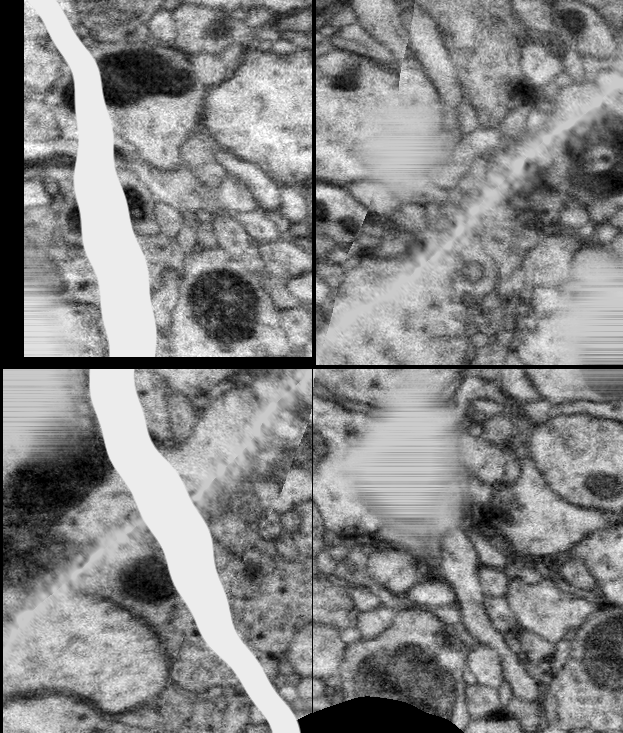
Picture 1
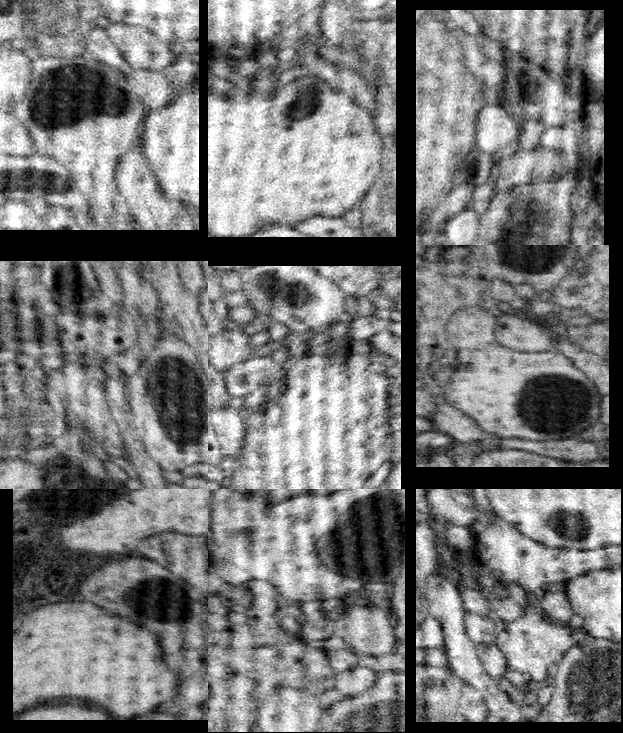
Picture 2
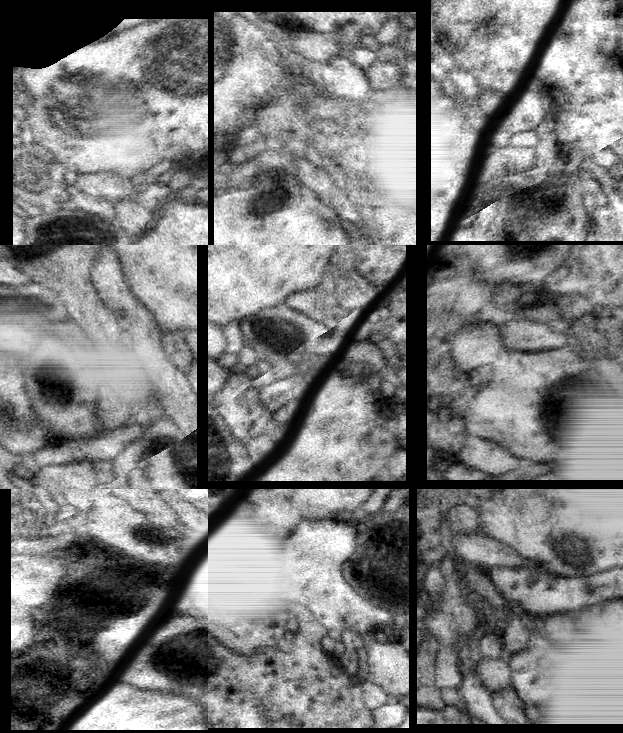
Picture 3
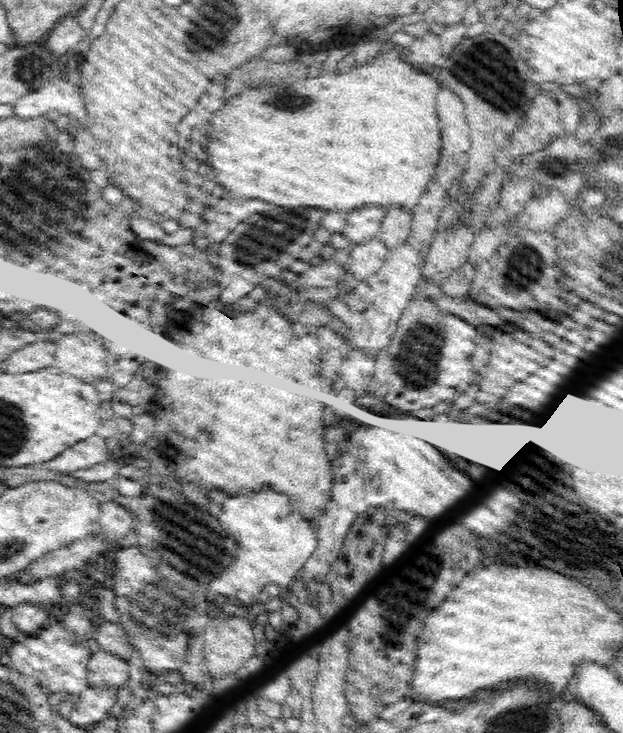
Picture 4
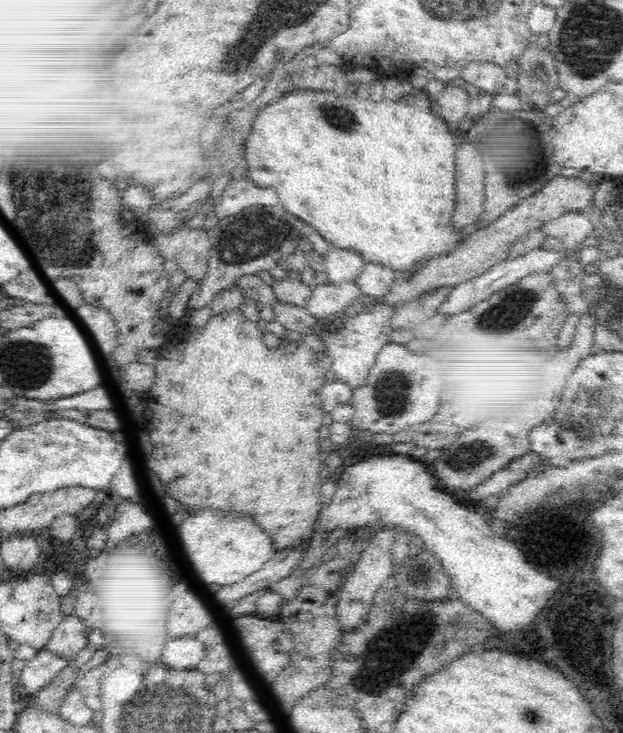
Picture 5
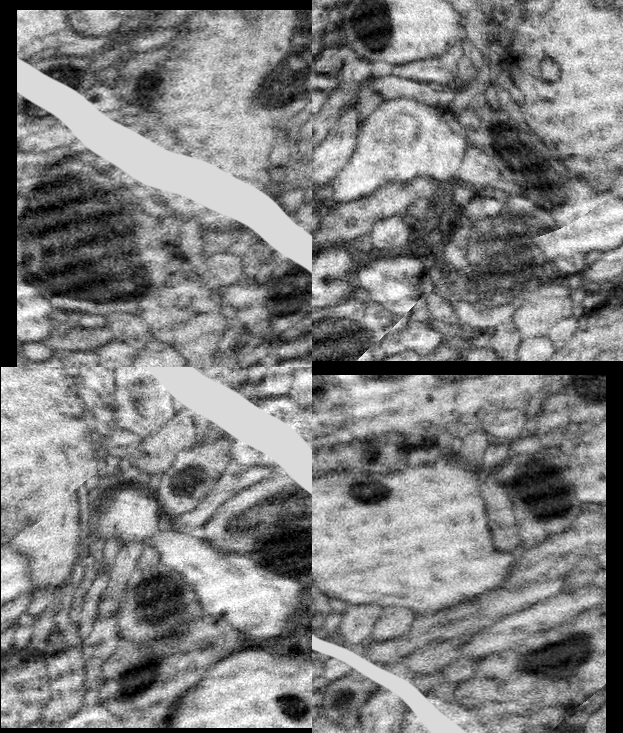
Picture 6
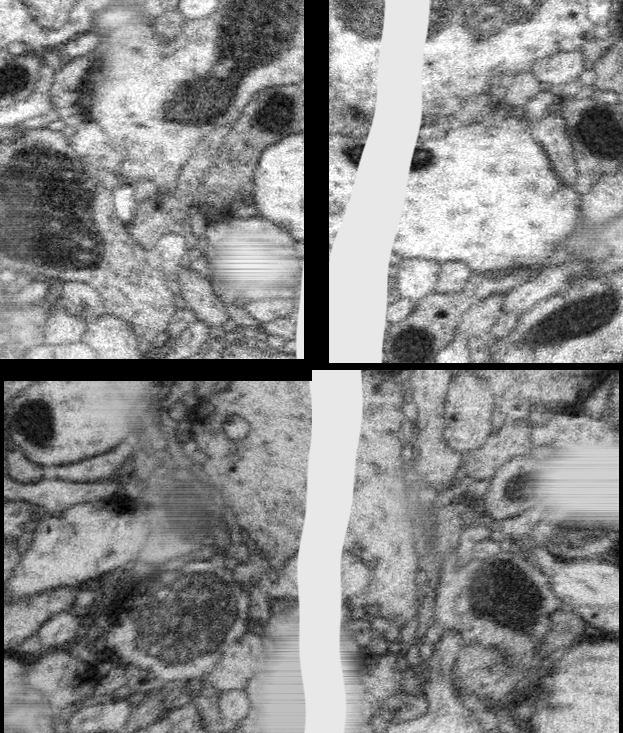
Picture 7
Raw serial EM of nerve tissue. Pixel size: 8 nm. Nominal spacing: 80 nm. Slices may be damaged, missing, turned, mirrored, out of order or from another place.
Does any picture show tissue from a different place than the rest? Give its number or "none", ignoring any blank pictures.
none

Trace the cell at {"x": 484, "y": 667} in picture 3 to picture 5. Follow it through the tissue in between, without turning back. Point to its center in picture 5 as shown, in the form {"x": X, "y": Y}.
{"x": 68, "y": 638}

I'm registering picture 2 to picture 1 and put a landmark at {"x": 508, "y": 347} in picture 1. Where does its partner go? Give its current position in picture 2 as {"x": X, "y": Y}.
{"x": 438, "y": 393}

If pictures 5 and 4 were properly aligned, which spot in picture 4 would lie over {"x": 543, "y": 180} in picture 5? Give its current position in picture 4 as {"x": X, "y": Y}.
{"x": 522, "y": 105}

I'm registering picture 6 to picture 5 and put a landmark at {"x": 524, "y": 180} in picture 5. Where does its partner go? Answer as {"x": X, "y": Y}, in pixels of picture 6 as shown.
{"x": 552, "y": 517}

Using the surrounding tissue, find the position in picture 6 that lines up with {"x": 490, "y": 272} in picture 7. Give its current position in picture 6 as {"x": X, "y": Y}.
{"x": 430, "y": 623}

